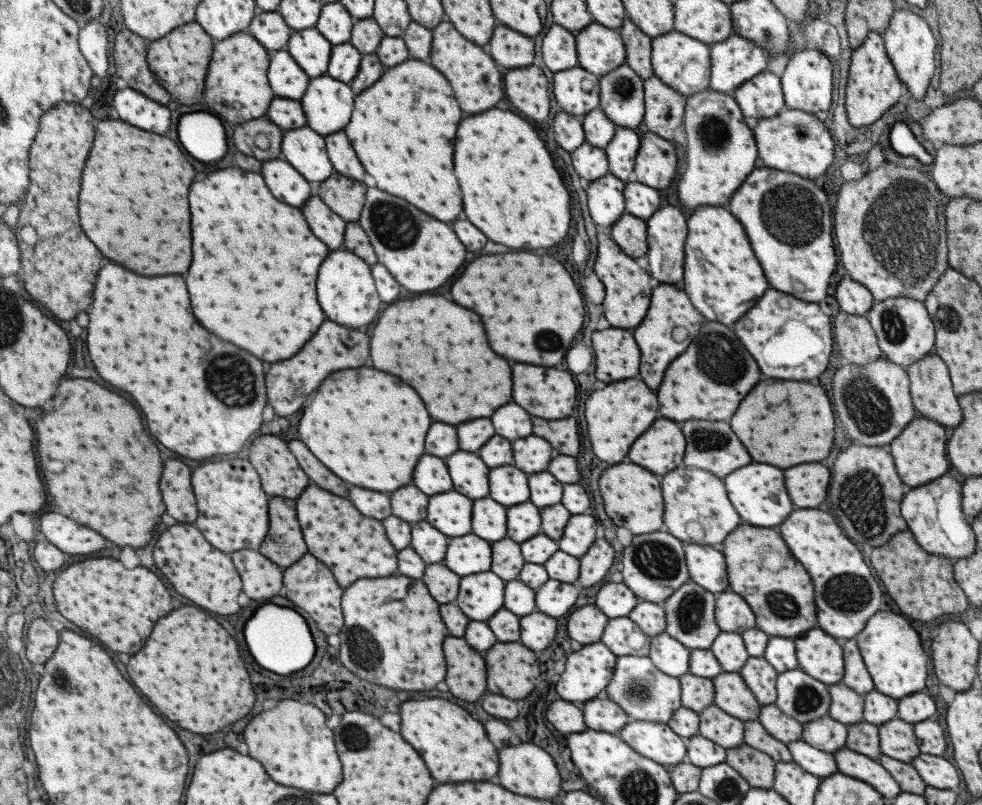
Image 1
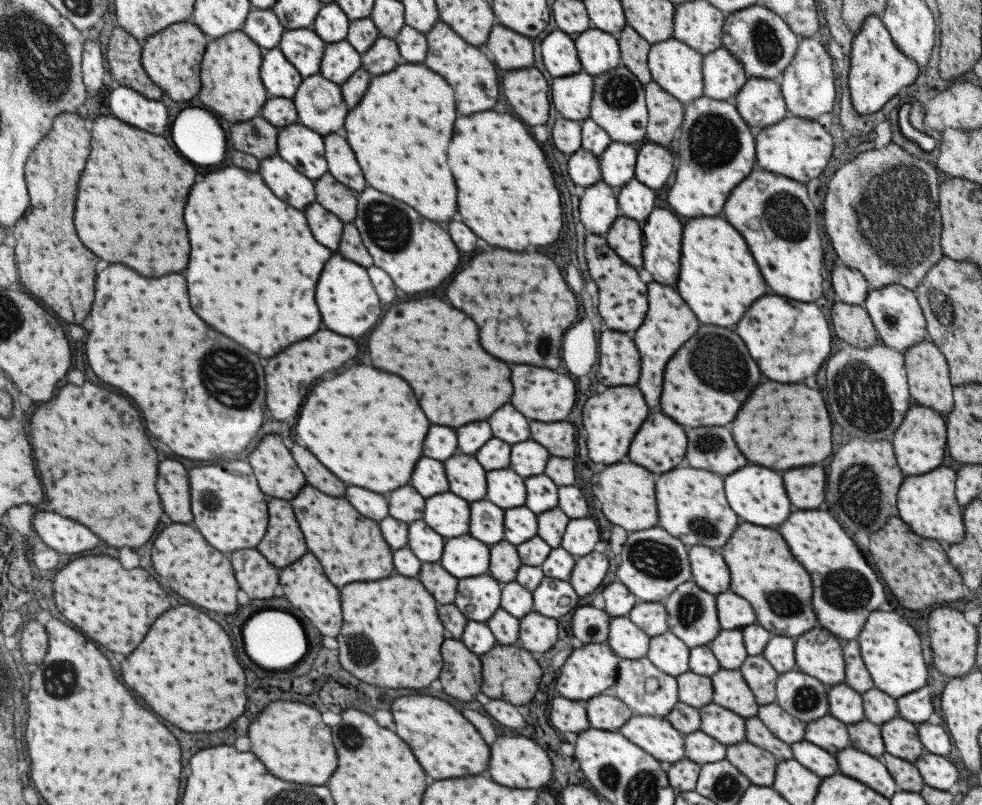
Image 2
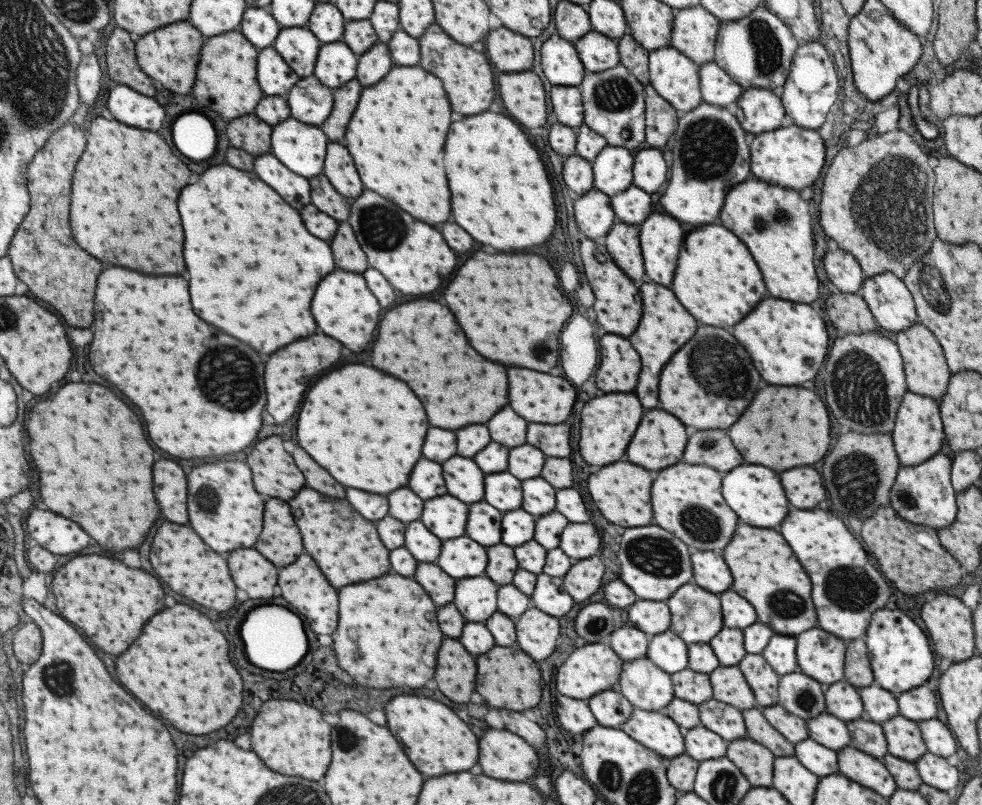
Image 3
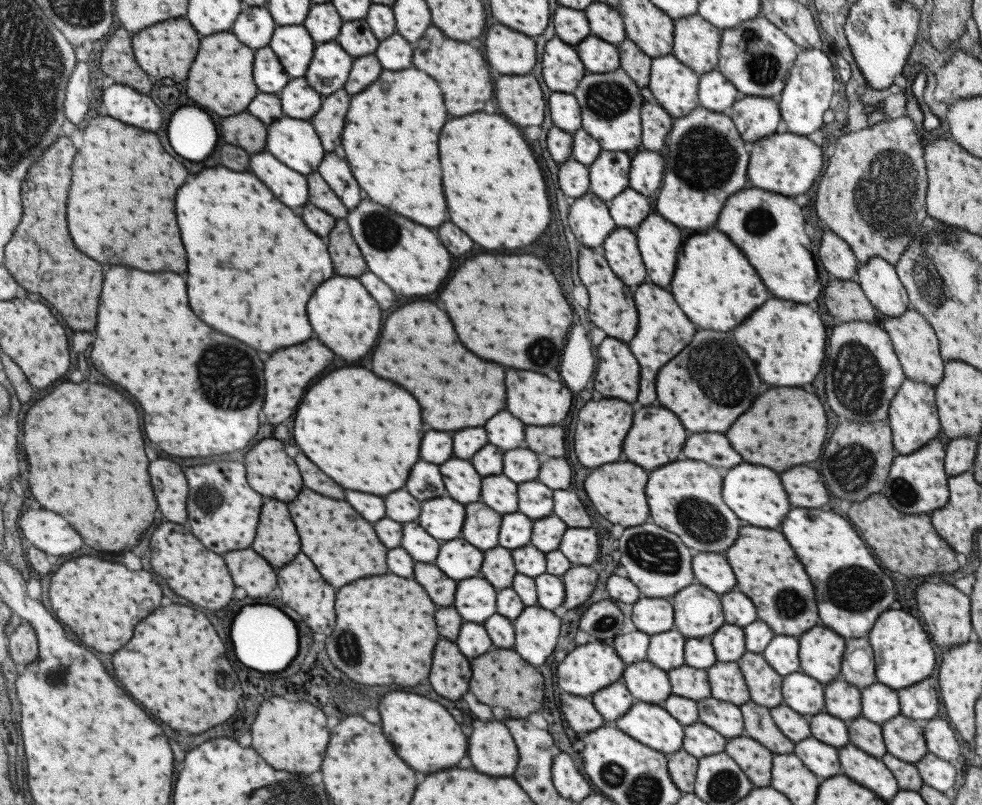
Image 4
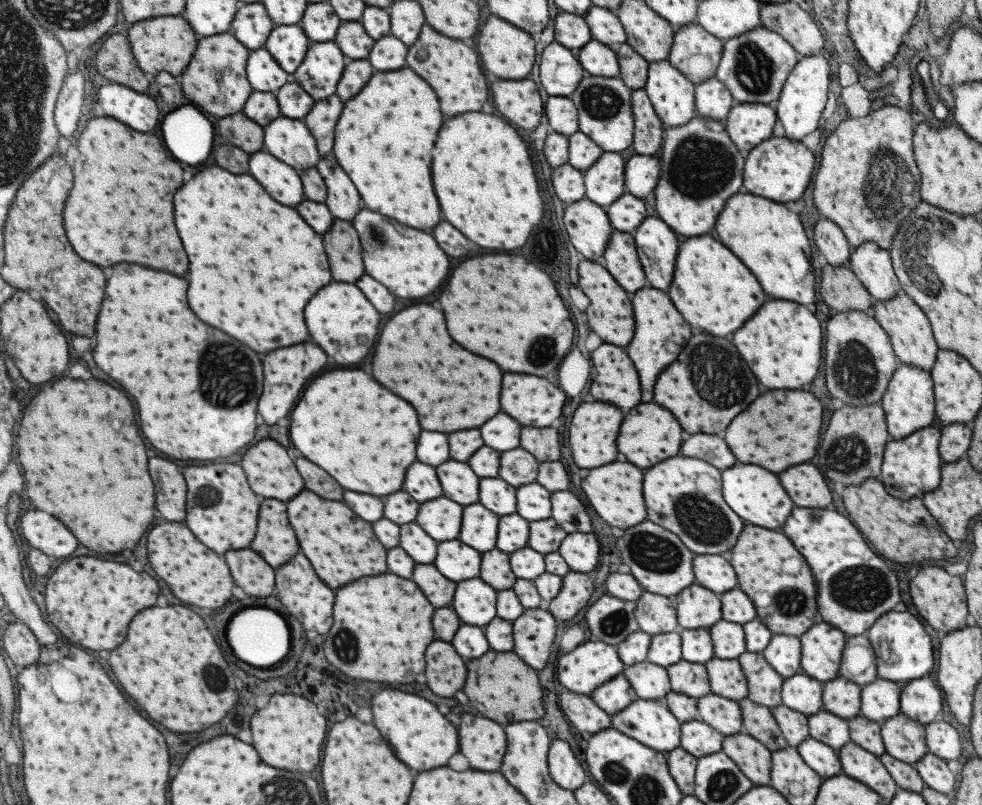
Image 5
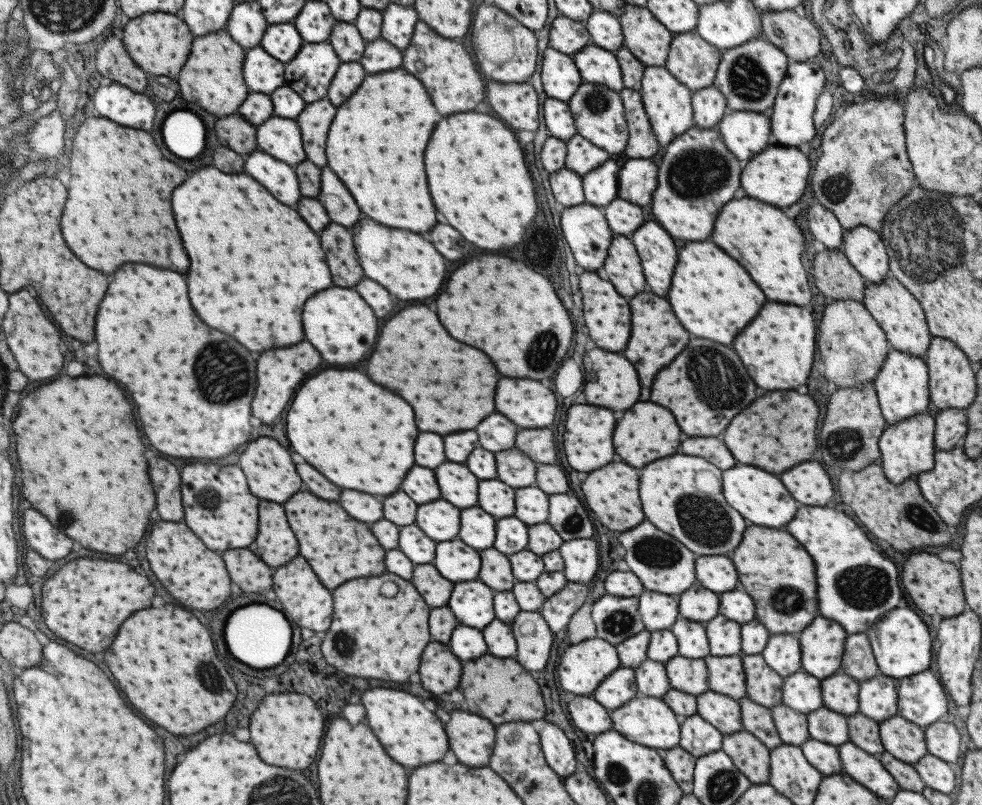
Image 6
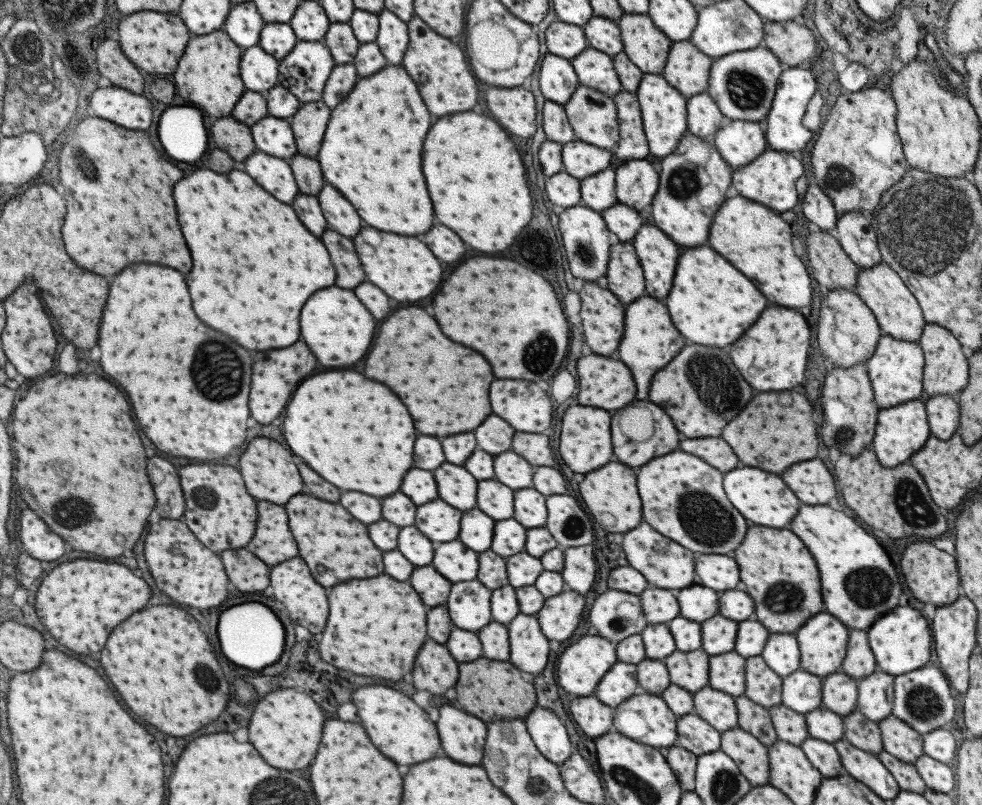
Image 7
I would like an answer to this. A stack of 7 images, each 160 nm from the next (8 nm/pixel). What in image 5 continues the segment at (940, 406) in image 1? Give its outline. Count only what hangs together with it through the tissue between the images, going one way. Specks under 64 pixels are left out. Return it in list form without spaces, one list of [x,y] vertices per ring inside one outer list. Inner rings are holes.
[[[901,289],[890,300],[873,300],[869,313],[887,334],[896,360],[900,364],[909,364],[930,372],[939,349],[934,341],[930,322],[923,311]]]

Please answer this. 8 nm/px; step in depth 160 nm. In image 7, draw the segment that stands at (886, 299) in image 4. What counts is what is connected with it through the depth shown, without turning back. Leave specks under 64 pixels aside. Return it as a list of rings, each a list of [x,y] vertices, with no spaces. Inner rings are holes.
[[[852,210],[839,214],[832,233],[843,252],[858,268],[871,268],[881,261],[876,232],[869,217]]]

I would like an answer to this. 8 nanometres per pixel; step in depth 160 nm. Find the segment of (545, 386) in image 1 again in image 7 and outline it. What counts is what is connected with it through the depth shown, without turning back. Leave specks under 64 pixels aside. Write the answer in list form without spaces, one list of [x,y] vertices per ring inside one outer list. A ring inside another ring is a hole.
[[[493,380],[489,402],[493,414],[501,416],[517,432],[541,432],[553,416],[547,394],[527,380]]]

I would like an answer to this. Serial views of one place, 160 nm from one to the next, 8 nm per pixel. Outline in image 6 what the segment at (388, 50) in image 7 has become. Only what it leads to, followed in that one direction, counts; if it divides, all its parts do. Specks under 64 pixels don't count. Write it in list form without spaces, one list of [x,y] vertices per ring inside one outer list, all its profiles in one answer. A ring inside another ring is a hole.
[[[389,3],[381,10],[380,38],[392,44],[397,50],[405,50],[418,16],[414,7]]]

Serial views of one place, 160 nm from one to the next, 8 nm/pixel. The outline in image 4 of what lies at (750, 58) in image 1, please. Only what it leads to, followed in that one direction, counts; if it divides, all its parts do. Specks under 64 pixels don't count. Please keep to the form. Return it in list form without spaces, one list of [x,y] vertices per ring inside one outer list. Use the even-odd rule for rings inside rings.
[[[715,68],[698,77],[698,106],[713,112],[723,112],[739,97],[738,91]]]

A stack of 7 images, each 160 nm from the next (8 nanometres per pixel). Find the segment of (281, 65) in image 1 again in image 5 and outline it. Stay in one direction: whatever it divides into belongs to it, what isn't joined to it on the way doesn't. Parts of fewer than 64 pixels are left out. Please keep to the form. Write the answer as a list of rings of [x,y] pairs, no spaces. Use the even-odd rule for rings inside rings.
[[[263,47],[249,52],[246,64],[245,74],[253,90],[275,93],[291,79],[291,76],[281,70],[275,59],[265,52]]]

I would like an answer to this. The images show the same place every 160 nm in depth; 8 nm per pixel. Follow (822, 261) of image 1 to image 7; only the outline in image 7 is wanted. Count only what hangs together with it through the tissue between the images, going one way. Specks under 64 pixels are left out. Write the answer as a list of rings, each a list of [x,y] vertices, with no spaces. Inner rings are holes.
[[[741,196],[727,198],[713,218],[709,228],[709,246],[725,256],[739,272],[753,282],[755,288],[773,304],[787,308],[801,308],[811,304],[811,286],[809,276],[801,264],[801,260],[793,254],[791,232],[789,226],[777,216],[777,211],[765,208],[757,202],[745,200]]]

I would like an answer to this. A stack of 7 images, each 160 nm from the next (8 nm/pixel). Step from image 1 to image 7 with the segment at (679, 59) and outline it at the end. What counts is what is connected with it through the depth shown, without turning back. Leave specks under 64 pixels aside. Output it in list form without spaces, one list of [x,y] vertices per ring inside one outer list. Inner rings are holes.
[[[642,73],[635,92],[649,152],[655,157],[666,157],[677,146],[679,139],[687,132],[687,98],[669,85],[662,74]]]

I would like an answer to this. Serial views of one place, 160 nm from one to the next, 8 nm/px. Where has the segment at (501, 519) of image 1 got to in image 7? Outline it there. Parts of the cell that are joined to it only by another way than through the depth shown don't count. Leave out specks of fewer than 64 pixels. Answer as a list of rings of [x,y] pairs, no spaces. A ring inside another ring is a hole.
[[[477,508],[463,512],[459,523],[459,542],[475,552],[483,552],[491,546],[495,521]]]

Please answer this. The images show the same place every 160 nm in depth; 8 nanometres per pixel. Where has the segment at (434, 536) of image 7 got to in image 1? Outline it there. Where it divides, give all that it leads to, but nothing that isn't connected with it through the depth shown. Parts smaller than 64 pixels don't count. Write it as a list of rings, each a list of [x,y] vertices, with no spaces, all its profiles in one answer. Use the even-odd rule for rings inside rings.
[[[441,492],[429,496],[425,520],[445,536],[463,536],[471,532],[471,500],[459,492]]]

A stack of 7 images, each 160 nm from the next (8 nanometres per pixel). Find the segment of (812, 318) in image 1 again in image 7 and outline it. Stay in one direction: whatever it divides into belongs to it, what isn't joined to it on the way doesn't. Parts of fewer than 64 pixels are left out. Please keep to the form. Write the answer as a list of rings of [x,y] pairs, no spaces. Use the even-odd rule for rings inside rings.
[[[767,306],[751,328],[737,338],[731,346],[733,366],[741,372],[743,380],[761,392],[789,390],[803,380],[803,370],[809,350],[809,326],[801,314],[781,306]]]

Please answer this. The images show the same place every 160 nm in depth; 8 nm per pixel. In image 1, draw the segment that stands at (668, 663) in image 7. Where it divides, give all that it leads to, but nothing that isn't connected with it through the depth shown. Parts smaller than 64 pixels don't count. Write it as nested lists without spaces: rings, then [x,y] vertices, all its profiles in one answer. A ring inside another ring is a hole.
[[[687,672],[677,680],[680,682],[680,706],[699,714],[712,704],[714,686],[711,679],[693,676]]]

